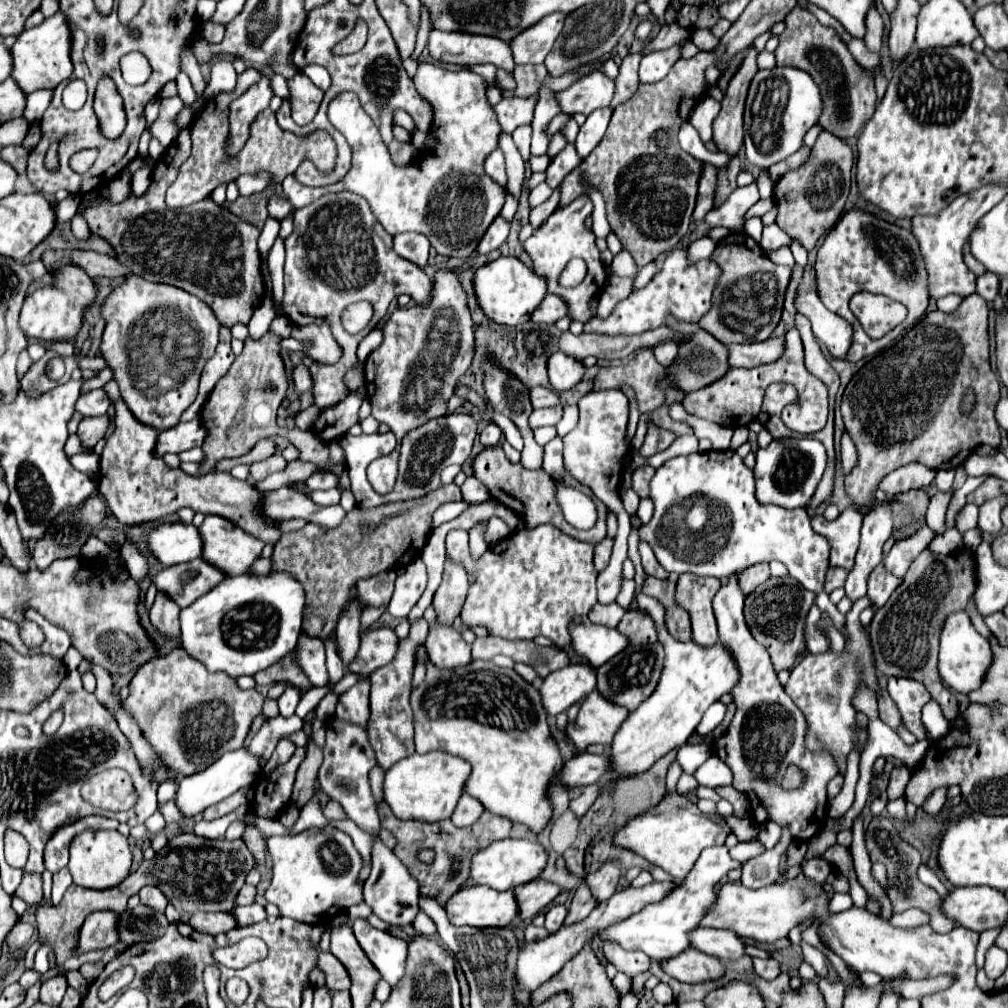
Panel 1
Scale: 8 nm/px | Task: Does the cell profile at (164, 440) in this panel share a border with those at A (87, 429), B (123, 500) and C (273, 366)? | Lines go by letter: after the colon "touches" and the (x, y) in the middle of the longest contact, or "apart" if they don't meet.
A: apart
B: touches (154, 447)
C: touches (205, 430)

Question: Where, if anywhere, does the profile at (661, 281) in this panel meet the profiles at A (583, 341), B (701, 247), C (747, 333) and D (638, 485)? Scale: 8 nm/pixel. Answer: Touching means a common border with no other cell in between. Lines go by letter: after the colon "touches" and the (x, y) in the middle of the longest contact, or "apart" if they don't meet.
A: touches (622, 335)
B: touches (694, 262)
C: touches (712, 289)
D: apart

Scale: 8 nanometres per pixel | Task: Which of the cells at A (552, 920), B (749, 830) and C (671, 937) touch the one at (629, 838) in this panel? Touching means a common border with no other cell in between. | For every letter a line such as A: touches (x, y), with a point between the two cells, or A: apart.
A: apart
B: touches (729, 828)
C: touches (699, 856)

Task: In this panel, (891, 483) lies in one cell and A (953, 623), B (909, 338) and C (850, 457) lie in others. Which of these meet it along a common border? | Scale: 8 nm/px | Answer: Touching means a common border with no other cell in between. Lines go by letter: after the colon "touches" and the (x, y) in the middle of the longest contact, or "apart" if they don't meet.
A: apart
B: touches (887, 473)
C: apart

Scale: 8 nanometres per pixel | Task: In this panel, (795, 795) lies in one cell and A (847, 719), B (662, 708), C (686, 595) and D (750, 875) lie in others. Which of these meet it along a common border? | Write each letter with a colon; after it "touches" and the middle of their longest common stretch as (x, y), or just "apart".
A: touches (807, 731)
B: touches (734, 663)
C: touches (714, 613)
D: touches (789, 831)

